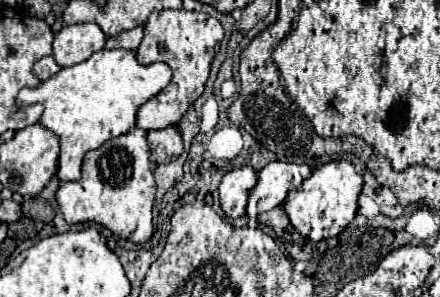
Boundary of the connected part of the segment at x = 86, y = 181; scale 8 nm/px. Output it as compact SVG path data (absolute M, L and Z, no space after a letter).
M130 131L110 139L100 149L86 153L82 165L82 179L76 183L62 183L56 191L56 201L64 213L66 223L98 223L114 235L132 243L146 243L152 229L152 203L156 183L148 159L146 135Z

